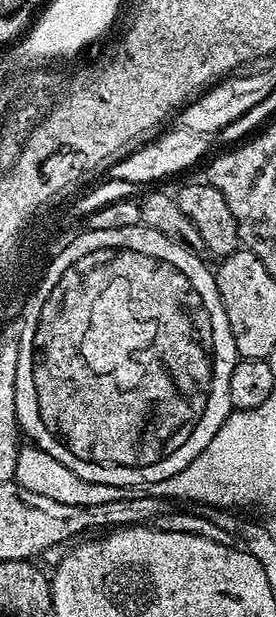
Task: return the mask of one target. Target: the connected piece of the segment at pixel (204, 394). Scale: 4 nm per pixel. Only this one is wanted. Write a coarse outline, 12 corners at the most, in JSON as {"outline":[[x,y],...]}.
{"outline":[[84,230],[28,302],[23,435],[178,474],[233,411],[213,269]]}

